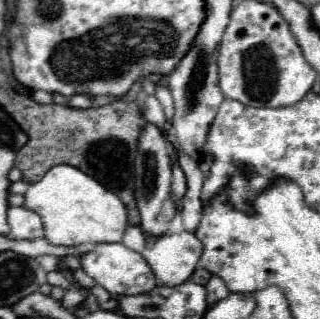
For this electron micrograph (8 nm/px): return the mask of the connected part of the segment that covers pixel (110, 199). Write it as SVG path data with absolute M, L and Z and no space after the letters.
M58 164L50 168L40 182L30 184L30 188L24 194L24 208L30 208L42 218L46 240L54 246L76 246L84 242L120 242L124 236L124 230L128 226L126 206L118 198L116 192L106 190L100 182L86 176L82 170L70 166L70 164Z

